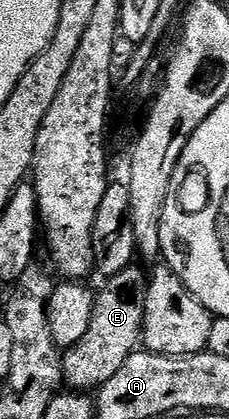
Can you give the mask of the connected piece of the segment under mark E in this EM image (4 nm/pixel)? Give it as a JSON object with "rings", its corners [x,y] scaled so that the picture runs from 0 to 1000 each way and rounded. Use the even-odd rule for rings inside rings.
{"rings":[[[576,630],[546,637],[528,649],[498,654],[489,663],[463,666],[450,685],[424,692],[415,702],[415,723],[406,726],[406,754],[389,764],[389,783],[336,821],[288,828],[271,838],[275,857],[275,912],[288,928],[310,936],[415,936],[432,924],[459,916],[459,907],[480,907],[498,890],[563,859],[572,845],[594,842],[598,828],[616,816],[624,792],[624,728],[642,704],[646,656],[624,654],[629,637],[607,630]]]}

